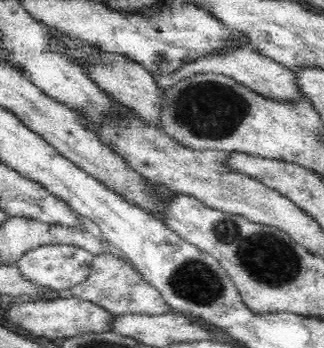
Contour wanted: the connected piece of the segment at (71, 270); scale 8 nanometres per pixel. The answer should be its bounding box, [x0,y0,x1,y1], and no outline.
[16,243,96,291]

